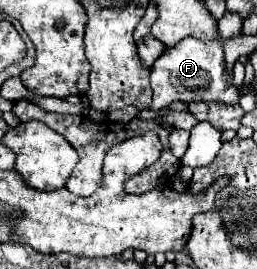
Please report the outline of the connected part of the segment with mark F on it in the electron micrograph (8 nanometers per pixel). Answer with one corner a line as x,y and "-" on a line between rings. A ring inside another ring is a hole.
187,37
175,47
165,49
165,53
151,67
151,89
153,105
149,109
161,111
175,101
219,101
227,105
239,103
239,91
233,85
233,75
227,73
223,59
223,43
217,41
199,41

